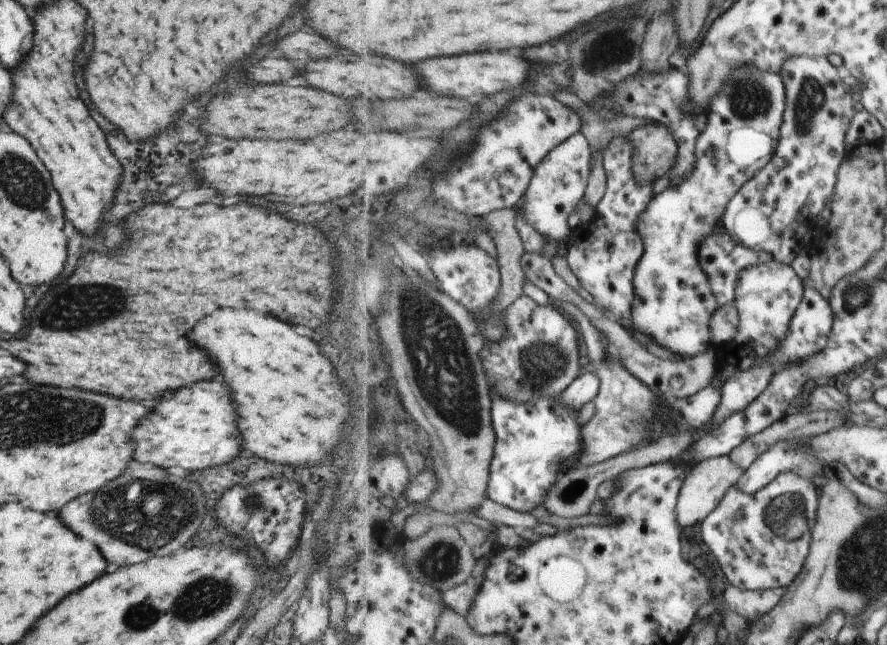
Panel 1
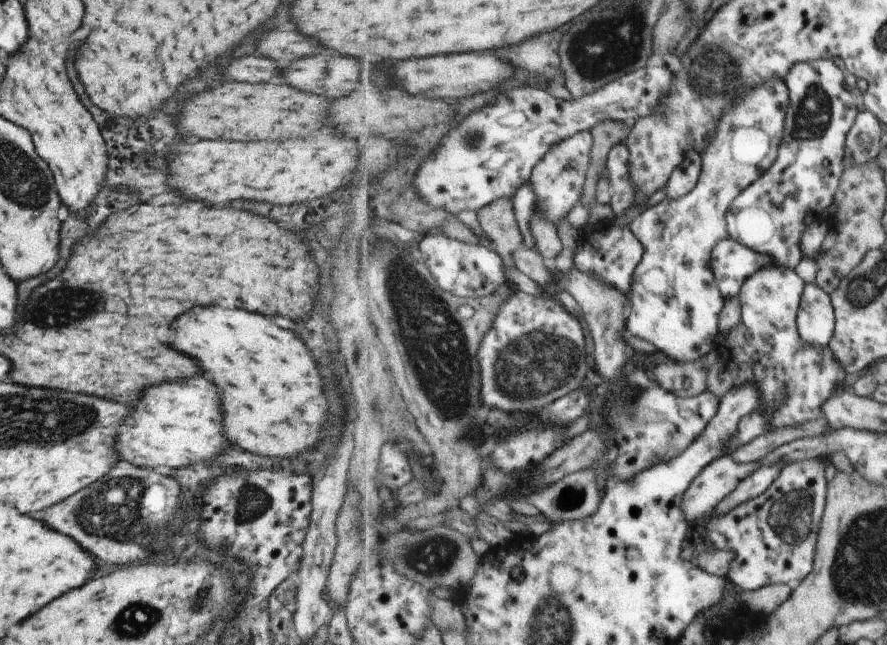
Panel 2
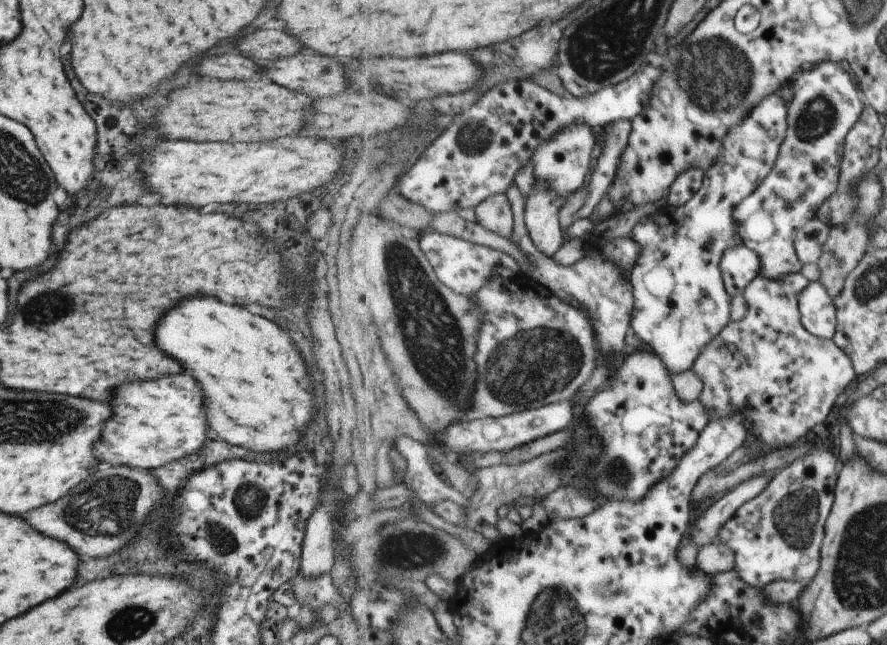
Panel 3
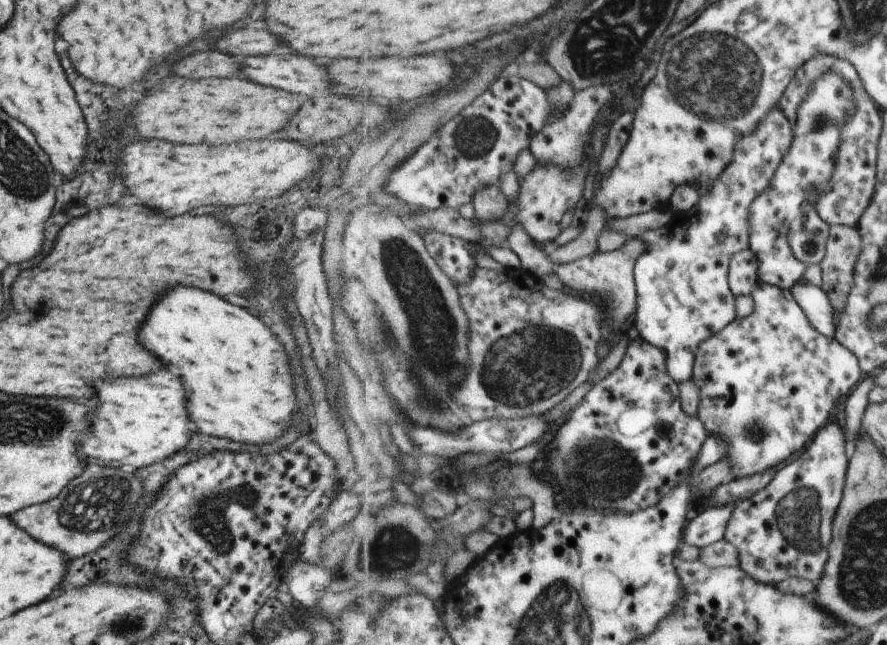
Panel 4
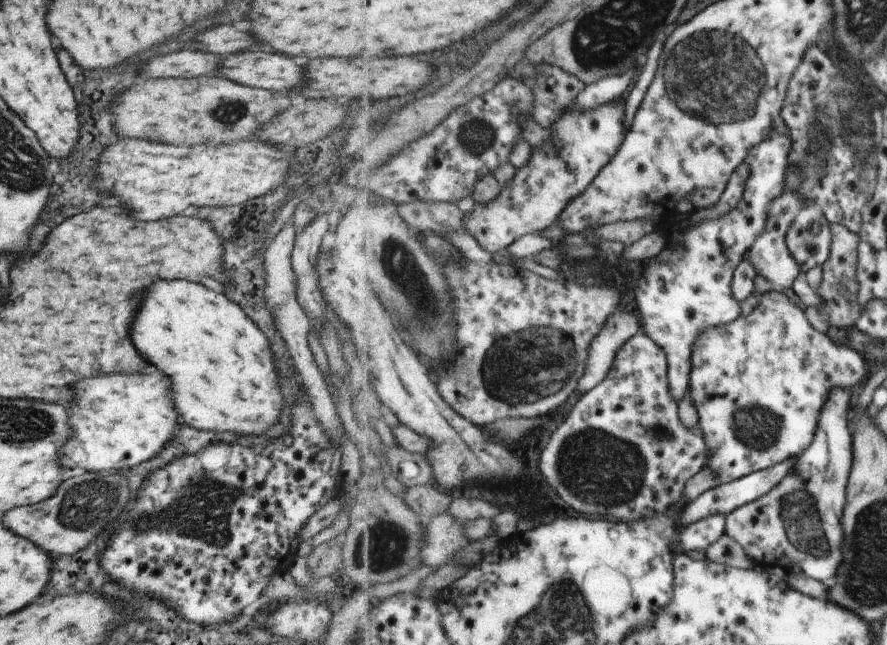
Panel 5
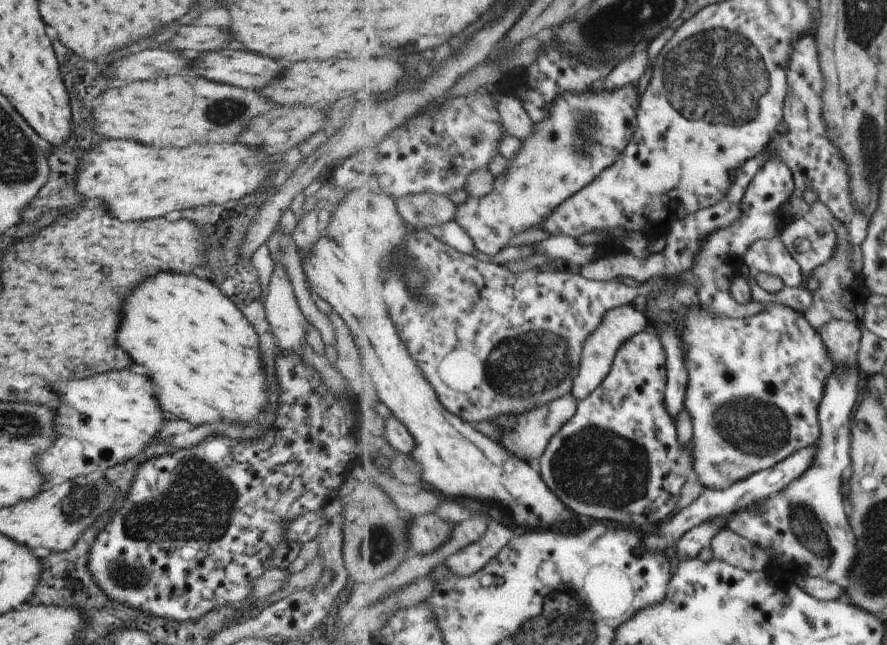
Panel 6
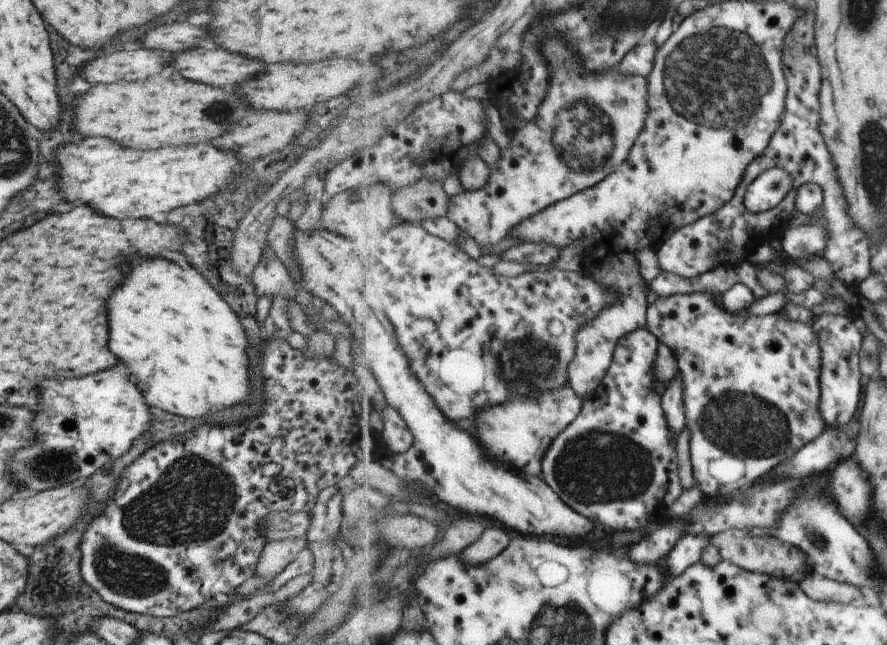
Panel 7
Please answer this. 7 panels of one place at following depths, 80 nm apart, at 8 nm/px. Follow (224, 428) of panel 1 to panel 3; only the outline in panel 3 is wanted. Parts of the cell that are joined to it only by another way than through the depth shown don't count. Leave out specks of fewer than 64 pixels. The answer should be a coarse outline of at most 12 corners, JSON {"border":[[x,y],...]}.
{"border":[[189,374],[121,384],[92,453],[150,471],[211,437]]}

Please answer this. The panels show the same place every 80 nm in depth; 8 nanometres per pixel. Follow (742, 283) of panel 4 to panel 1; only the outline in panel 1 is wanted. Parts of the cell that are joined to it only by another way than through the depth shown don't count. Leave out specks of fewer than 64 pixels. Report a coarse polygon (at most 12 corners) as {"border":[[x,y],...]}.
{"border":[[724,228],[704,240],[700,261],[718,308],[735,302],[741,271],[773,262]]}

